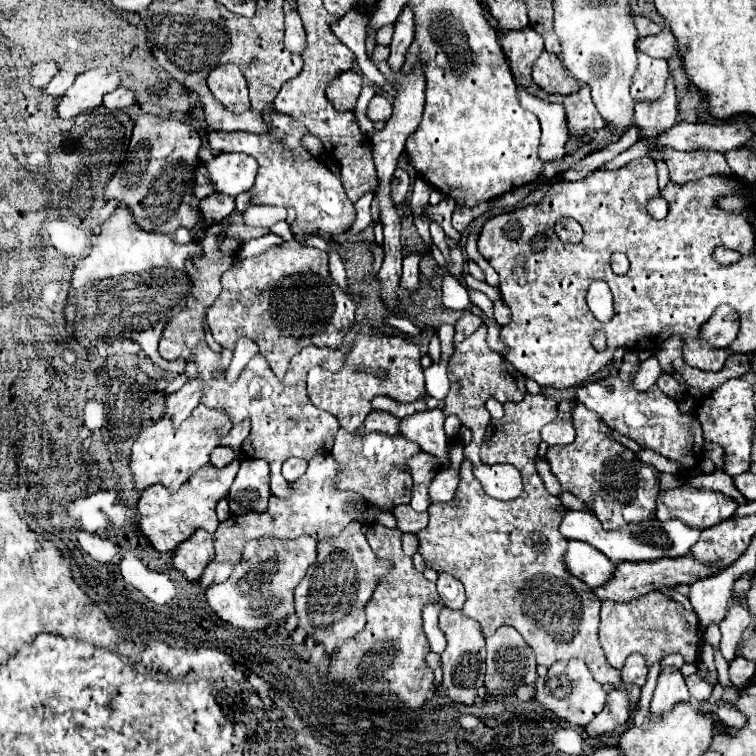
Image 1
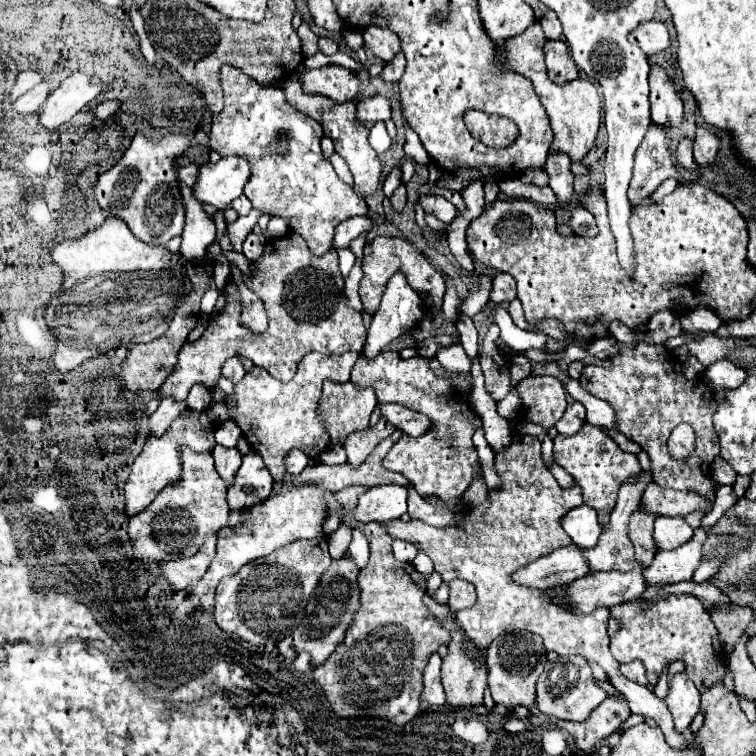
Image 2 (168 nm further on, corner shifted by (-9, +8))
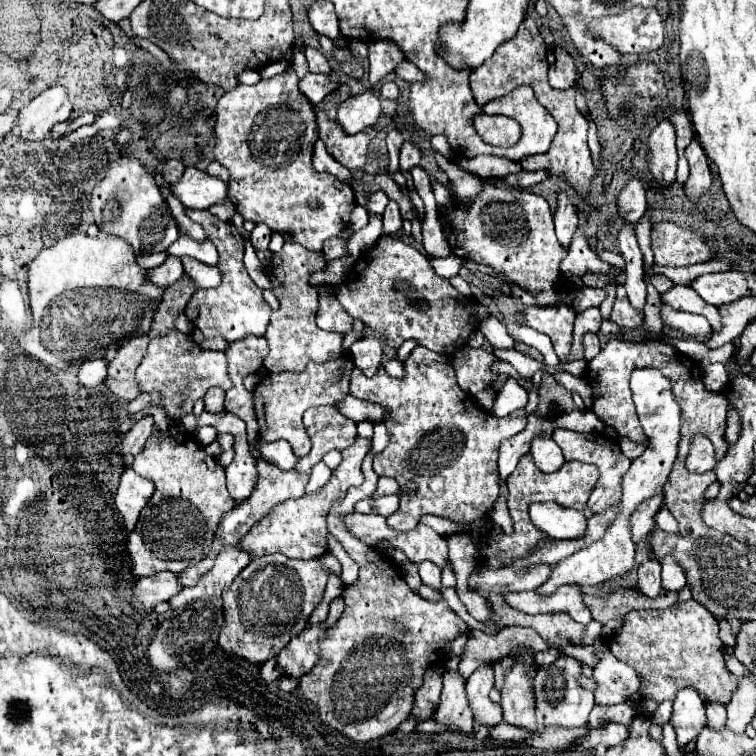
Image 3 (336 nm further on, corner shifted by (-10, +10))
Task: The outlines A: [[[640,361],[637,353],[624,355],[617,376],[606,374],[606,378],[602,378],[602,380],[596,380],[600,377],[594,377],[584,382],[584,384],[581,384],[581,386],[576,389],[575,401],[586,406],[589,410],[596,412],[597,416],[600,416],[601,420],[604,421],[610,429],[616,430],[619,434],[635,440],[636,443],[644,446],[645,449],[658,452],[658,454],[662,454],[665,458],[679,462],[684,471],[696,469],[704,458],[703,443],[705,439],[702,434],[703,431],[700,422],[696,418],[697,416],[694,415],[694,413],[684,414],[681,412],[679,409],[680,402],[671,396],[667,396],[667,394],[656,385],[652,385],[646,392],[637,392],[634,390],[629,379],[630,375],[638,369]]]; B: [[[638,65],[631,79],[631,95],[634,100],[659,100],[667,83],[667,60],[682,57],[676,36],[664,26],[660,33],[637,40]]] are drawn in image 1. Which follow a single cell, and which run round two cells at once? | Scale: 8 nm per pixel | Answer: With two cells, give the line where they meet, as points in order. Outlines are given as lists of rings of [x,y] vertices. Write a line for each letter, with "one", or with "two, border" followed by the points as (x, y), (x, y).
A: one
B: two, border (637, 49), (644, 51), (652, 57), (660, 57), (666, 61)

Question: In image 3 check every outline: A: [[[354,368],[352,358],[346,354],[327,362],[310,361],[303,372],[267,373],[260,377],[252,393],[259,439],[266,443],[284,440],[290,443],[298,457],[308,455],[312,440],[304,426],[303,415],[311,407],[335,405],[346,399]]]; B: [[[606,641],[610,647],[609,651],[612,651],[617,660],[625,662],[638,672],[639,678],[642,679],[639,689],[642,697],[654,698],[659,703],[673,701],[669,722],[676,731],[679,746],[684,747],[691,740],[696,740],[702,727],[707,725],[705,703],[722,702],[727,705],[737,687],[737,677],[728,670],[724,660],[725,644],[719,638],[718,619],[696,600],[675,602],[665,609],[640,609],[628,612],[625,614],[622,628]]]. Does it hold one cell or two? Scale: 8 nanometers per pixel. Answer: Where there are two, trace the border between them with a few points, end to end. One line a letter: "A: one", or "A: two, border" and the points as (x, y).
A: one
B: two, border (674, 700), (675, 695), (683, 687), (690, 686), (697, 692), (704, 703)

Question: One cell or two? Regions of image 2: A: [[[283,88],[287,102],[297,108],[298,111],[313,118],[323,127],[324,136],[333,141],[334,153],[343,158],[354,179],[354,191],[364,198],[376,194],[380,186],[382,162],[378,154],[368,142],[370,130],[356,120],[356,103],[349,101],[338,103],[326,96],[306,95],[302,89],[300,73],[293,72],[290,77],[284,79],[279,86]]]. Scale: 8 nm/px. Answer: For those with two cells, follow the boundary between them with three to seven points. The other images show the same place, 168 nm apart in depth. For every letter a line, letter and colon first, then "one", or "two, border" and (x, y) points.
A: one

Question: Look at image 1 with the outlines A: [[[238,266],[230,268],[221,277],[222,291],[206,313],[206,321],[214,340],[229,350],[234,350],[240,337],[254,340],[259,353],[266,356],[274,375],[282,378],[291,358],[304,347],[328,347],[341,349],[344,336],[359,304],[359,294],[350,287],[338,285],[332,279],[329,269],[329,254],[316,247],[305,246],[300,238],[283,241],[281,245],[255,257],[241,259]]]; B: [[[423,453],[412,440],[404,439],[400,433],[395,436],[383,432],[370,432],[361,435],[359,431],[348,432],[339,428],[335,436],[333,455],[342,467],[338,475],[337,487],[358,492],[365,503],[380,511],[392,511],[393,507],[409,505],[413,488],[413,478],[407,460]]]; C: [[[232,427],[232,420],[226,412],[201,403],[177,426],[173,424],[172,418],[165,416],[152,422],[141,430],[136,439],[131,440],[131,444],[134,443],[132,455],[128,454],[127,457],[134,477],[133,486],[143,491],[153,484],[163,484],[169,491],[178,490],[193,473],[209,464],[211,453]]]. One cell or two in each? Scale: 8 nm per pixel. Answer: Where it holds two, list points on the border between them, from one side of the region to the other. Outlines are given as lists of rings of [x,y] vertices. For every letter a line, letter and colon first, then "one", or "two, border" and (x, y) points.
A: one
B: one
C: one

